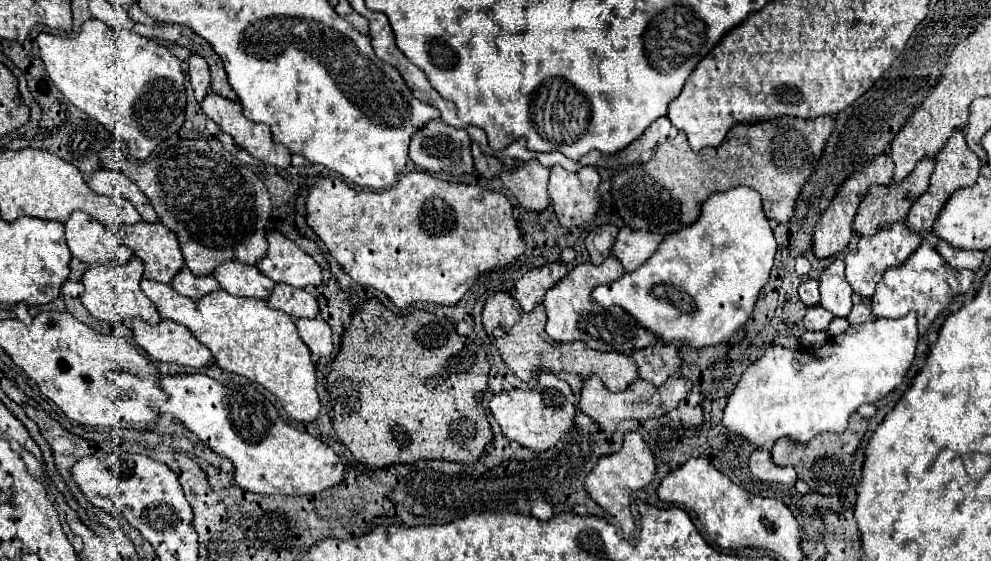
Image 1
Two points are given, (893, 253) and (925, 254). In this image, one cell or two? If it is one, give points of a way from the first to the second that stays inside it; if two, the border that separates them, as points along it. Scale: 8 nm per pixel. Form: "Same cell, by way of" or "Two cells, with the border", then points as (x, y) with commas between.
Two cells, with the border (871, 298), (876, 285), (882, 278), (883, 272), (887, 268), (902, 265), (918, 249), (924, 236)

